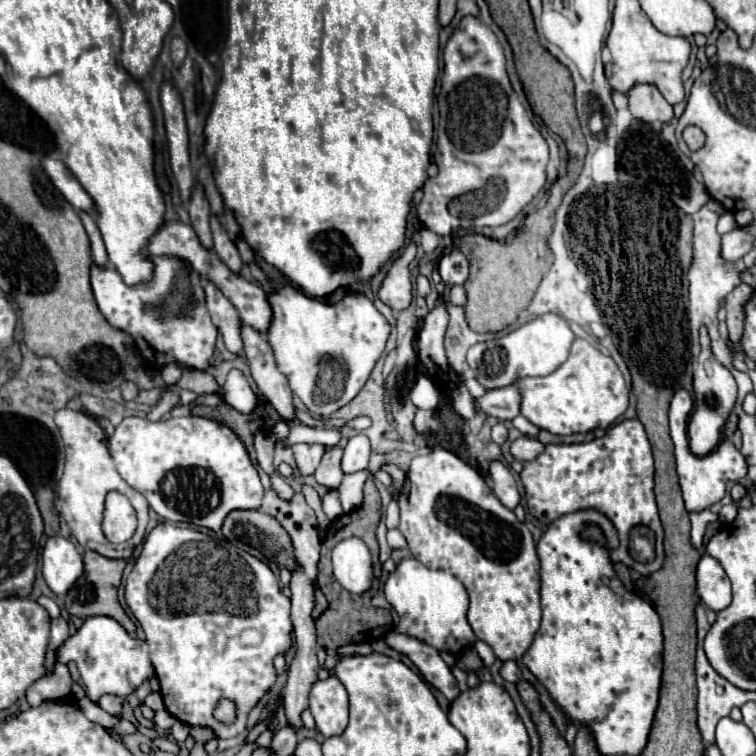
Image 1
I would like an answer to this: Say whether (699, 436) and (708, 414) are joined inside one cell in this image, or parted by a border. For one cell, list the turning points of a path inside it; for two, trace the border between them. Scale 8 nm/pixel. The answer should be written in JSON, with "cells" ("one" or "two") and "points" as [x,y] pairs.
{"cells":"one","points":[[706,425]]}

